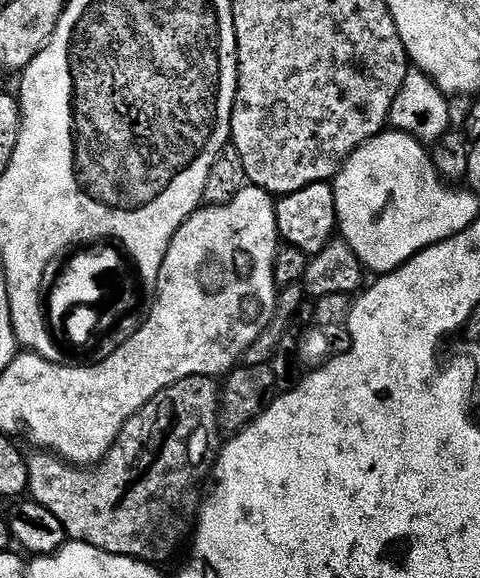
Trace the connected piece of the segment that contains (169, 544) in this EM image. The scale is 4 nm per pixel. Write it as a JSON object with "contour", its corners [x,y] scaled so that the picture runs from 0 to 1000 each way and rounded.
{"contour":[[[398,651],[396,654],[379,654],[369,664],[346,668],[346,675],[338,675],[321,689],[313,689],[313,696],[304,696],[304,702],[296,702],[296,709],[288,709],[258,732],[258,742],[246,751],[242,766],[233,770],[233,775],[217,787],[215,796],[206,803],[167,808],[156,803],[144,803],[131,789],[119,784],[98,779],[75,779],[79,782],[71,784],[69,789],[60,787],[56,791],[58,851],[65,863],[77,872],[96,875],[96,882],[104,882],[104,889],[113,889],[113,896],[121,896],[121,903],[129,903],[135,922],[150,934],[167,934],[173,941],[194,941],[198,948],[208,948],[215,955],[227,955],[240,962],[308,965],[315,964],[317,953],[363,953],[383,933],[383,939],[394,933],[396,922],[402,919],[404,908],[413,900],[413,888],[421,877],[421,849],[417,851],[417,844],[408,837],[435,829],[438,818],[454,794],[450,747],[454,749],[458,740],[460,683],[460,666],[440,651]]]}

